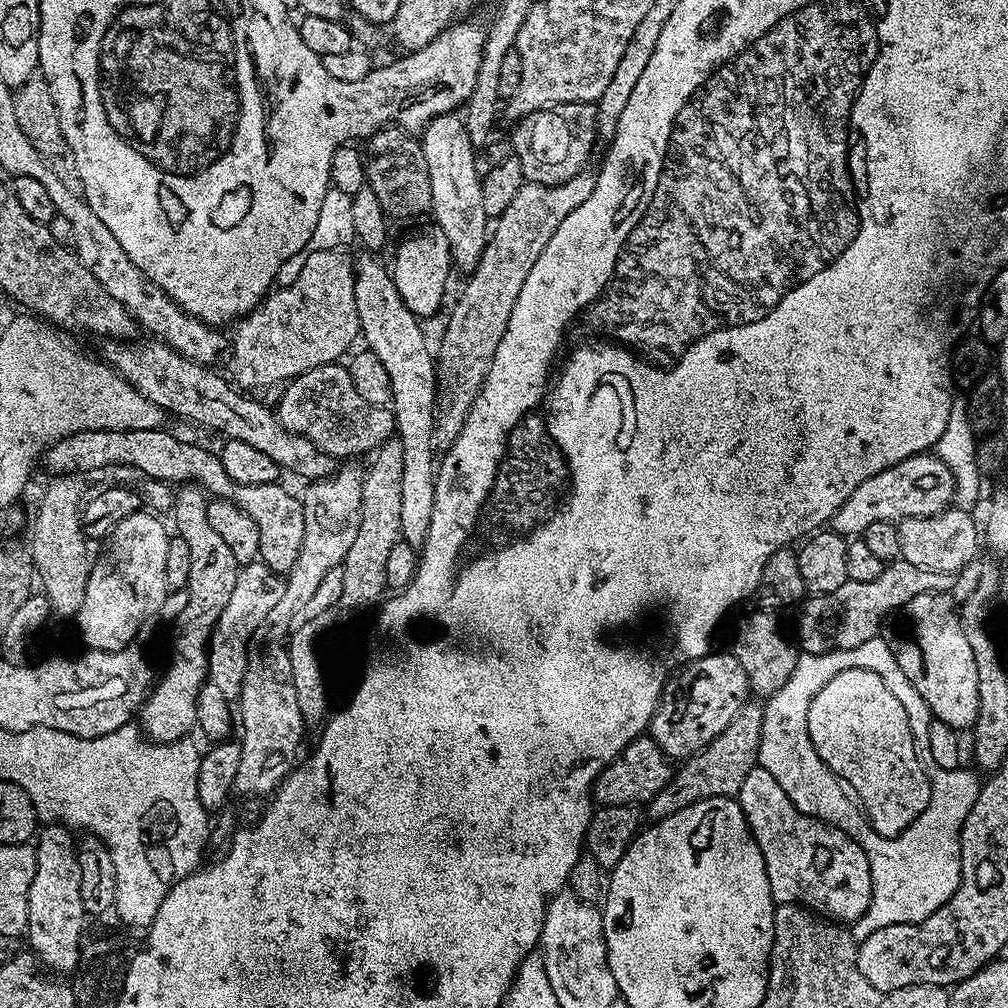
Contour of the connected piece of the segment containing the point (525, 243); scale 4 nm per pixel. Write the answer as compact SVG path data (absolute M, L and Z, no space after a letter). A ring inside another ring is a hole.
M588 170L577 172L561 184L525 182L518 194L514 194L514 202L506 206L501 216L495 217L480 262L467 277L468 285L461 290L448 316L448 325L440 340L440 352L438 348L435 357L438 405L432 443L439 451L447 451L457 440L473 402L488 379L498 342L502 342L502 334L506 334L510 310L514 310L514 302L518 302L518 294L522 294L526 274L530 274L534 262L538 262L538 254L546 250L546 242L554 238L554 230L562 226L562 218L582 206L582 202L590 198L595 185L596 177Z

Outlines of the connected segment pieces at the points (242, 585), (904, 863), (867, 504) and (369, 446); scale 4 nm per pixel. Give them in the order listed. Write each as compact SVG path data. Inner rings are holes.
M255 560L243 565L236 574L234 591L226 602L226 607L219 615L218 622L212 628L208 640L208 680L212 686L221 689L224 696L231 701L237 701L241 694L242 682L246 676L250 646L248 640L265 627L269 614L278 602L276 593L275 573L263 561Z
M880 634L850 650L838 648L835 652L823 652L820 656L801 655L786 686L767 697L764 704L759 767L774 774L778 786L786 790L790 802L794 802L799 812L844 832L854 842L858 842L858 846L862 846L868 856L872 871L873 904L851 925L853 937L869 936L874 930L891 924L918 924L944 905L960 885L960 827L980 797L982 784L979 779L972 780L971 774L964 770L944 770L934 764L929 743L933 721L931 710L909 682L908 673L902 670L902 666L898 666L893 645L887 644ZM855 668L878 674L883 685L906 712L914 754L920 759L928 775L929 786L932 787L928 805L920 816L903 833L892 839L876 835L873 828L866 826L865 817L859 811L856 813L847 812L844 808L832 808L832 787L837 786L838 779L831 769L825 767L819 754L813 751L807 730L807 714L814 696L836 674Z
M935 454L911 456L878 474L866 478L846 502L832 516L831 531L845 538L859 537L870 526L870 522L887 520L917 520L927 516L937 516L953 503L956 494L954 480L950 470Z
M337 362L318 366L283 385L280 405L274 411L280 424L302 438L310 438L326 454L334 458L356 458L363 452L372 454L394 436L395 414L391 407L371 404L354 390L347 367Z

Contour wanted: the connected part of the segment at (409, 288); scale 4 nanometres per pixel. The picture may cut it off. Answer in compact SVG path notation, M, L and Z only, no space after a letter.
M435 224L416 229L412 236L406 237L396 250L394 266L391 265L392 280L402 294L403 301L418 318L432 315L440 306L446 292L450 270L452 271L452 253L446 234Z

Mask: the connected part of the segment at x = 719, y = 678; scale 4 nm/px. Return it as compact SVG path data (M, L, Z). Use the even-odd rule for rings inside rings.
M709 651L708 655L697 660L687 661L677 676L676 673L669 675L664 682L664 690L652 715L650 735L664 755L673 761L683 761L714 742L714 738L718 738L718 734L730 726L734 714L738 714L738 710L742 710L750 698L742 662L738 662L731 651L716 651Z

